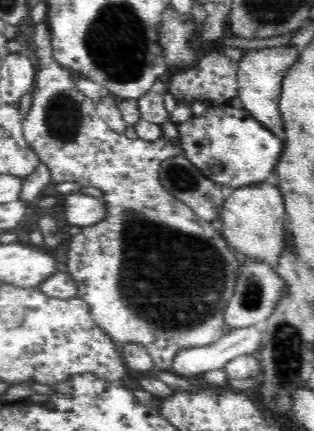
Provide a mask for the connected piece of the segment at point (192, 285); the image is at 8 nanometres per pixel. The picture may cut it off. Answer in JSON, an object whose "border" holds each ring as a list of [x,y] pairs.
{"border":[[[43,19],[33,35],[38,57],[33,99],[23,118],[24,138],[51,172],[54,184],[76,182],[103,192],[107,215],[90,226],[81,227],[68,244],[68,270],[76,282],[77,296],[88,307],[90,318],[116,344],[140,344],[154,361],[155,370],[170,371],[176,353],[182,349],[211,345],[224,336],[224,312],[239,278],[239,263],[213,222],[200,218],[159,181],[164,160],[182,156],[177,123],[164,124],[158,140],[130,139],[112,130],[98,114],[96,103],[78,87],[74,73],[53,57],[51,34]]]}

